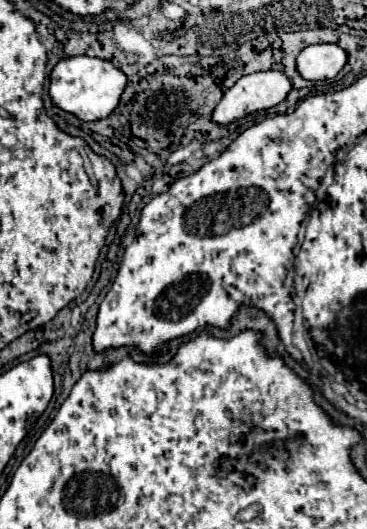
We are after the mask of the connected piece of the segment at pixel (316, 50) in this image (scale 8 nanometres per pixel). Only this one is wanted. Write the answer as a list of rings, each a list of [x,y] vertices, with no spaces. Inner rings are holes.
[[[318,43],[306,47],[298,55],[298,71],[304,79],[332,79],[346,65],[348,53],[336,43]]]

